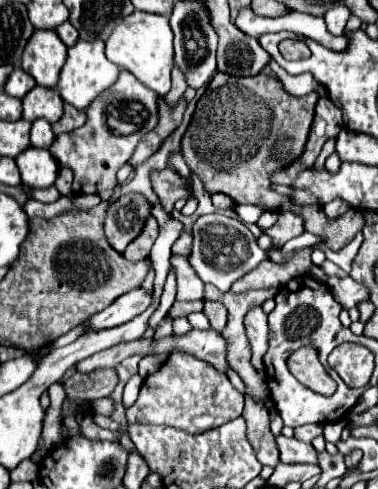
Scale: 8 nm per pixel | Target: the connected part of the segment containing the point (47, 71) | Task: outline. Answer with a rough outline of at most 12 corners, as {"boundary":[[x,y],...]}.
{"boundary":[[35,29],[21,67],[55,87],[67,47],[55,31]]}

